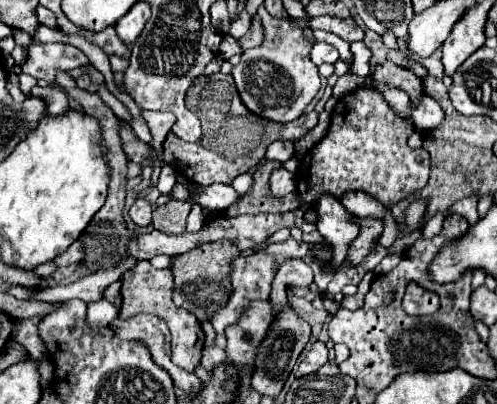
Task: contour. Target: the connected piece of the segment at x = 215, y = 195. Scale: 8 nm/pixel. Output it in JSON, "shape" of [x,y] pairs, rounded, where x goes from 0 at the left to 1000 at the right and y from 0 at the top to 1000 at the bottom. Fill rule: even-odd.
{"shape":[[[380,450],[380,475],[400,475],[400,505],[429,520],[457,520],[457,510],[469,510],[485,480],[469,470],[465,455],[433,455],[433,460],[392,460]]]}

